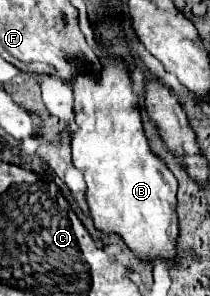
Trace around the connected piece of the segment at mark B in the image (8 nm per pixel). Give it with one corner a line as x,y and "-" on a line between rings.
104,57
104,67
100,77
94,75
80,75
72,83
74,97
76,97
76,135
72,137
72,163
84,175
86,181
86,201
90,215
94,219
96,229
110,237
120,237
126,247
144,263
154,265
156,259
166,263
174,263
178,259
176,243
178,243
178,215
176,215
176,177
164,165
160,157
150,151
148,139
142,129
140,111
134,107
138,99
132,91
132,79
128,69
118,59

